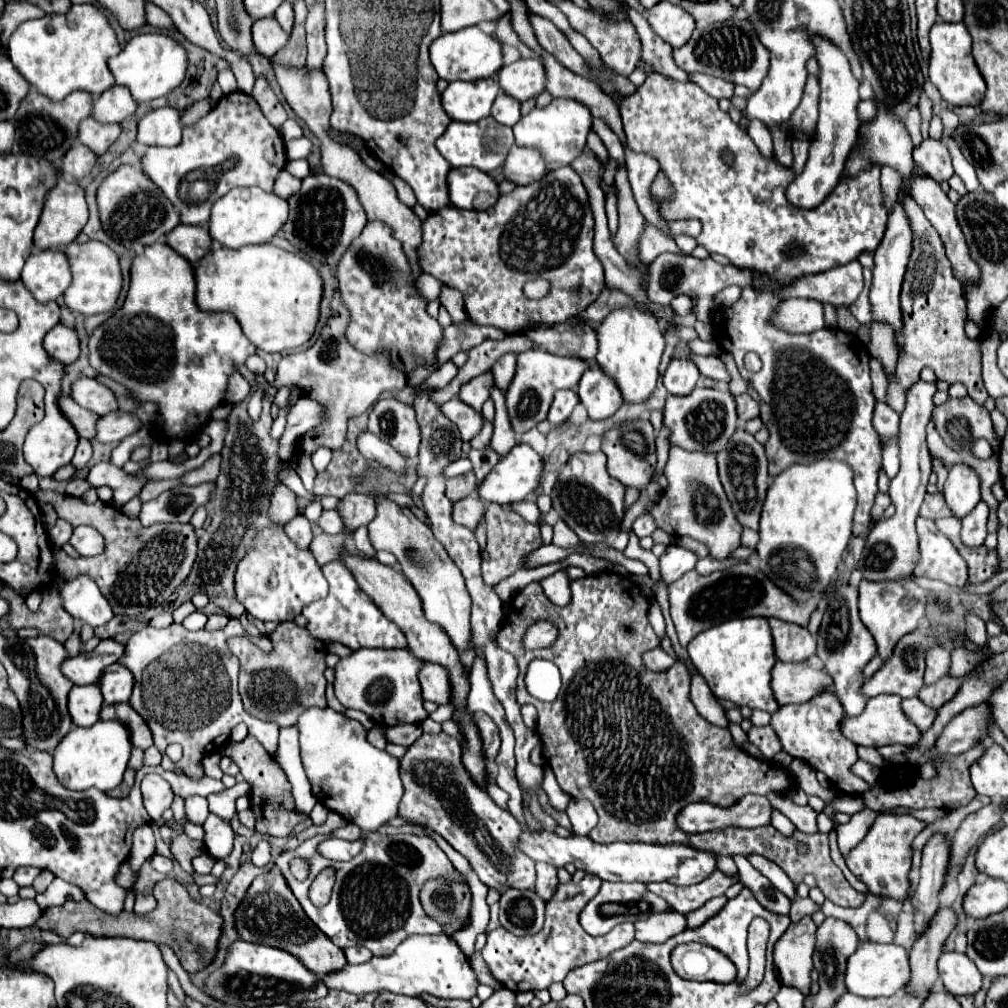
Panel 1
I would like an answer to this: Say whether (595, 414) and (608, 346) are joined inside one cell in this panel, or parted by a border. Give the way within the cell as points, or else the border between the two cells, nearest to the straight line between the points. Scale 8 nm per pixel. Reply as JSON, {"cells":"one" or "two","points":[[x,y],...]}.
{"cells":"two","points":[[595,363],[601,368],[602,374],[605,374],[606,378],[609,378],[614,382],[614,386],[617,386],[617,389],[621,392],[623,402]]}

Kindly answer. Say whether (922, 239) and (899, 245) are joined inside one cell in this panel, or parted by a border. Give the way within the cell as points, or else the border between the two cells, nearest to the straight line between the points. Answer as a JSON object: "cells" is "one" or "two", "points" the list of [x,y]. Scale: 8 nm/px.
{"cells":"two","points":[[898,202],[903,206],[913,234],[912,251],[908,260],[902,284],[902,296],[900,298],[904,325]]}

